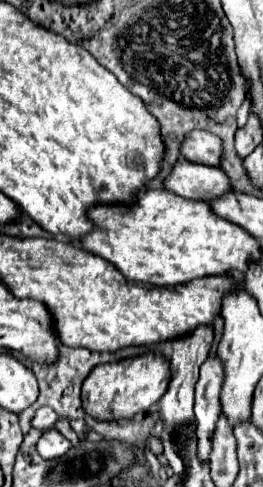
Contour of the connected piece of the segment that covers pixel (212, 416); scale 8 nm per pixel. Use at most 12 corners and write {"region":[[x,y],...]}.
{"region":[[208,358],[196,384],[198,456],[208,464],[220,416],[220,360]]}

